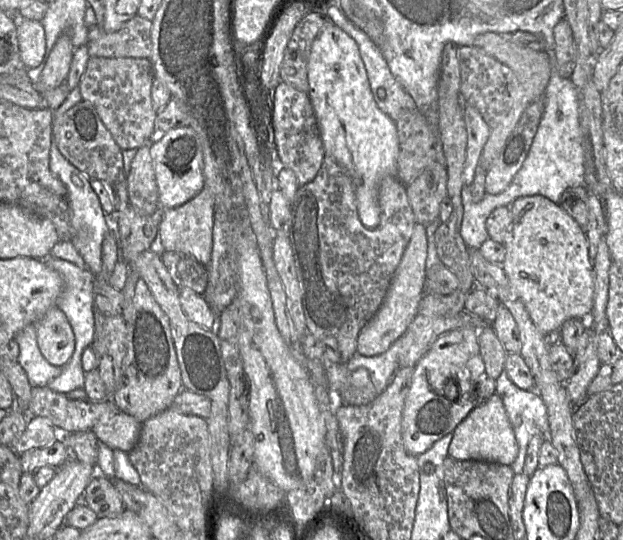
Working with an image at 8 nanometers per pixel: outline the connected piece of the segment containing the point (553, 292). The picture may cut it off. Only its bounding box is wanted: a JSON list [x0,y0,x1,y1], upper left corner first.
[502,195,594,337]

